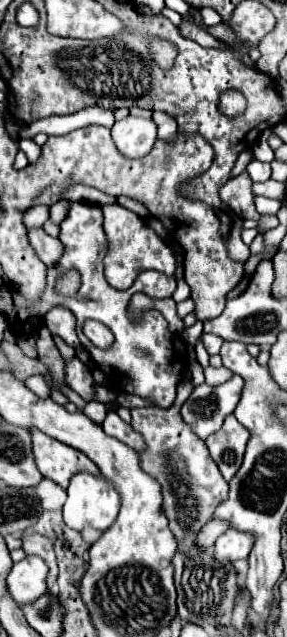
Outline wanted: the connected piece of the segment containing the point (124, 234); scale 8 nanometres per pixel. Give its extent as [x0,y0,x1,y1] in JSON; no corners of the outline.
[103,203,176,289]

